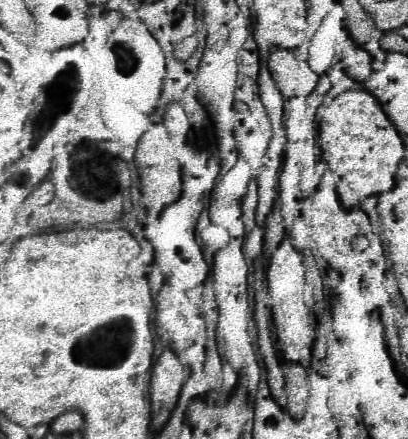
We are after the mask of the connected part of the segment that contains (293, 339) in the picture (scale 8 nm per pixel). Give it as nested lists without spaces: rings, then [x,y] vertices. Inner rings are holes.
[[[285,237],[271,263],[269,263],[269,273],[267,273],[267,309],[275,321],[275,337],[281,343],[285,351],[285,361],[287,363],[301,363],[301,351],[303,349],[313,349],[315,341],[315,331],[313,323],[309,319],[309,309],[303,299],[303,283],[305,283],[305,269],[303,269],[303,257],[301,253],[293,247],[291,239]]]

